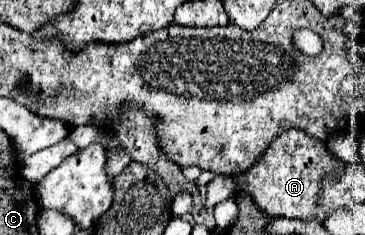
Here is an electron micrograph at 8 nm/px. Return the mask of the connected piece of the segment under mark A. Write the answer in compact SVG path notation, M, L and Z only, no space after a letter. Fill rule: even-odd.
M289 129L277 135L277 139L267 147L265 155L261 155L261 159L249 167L249 171L231 175L235 185L233 199L249 195L267 215L311 219L313 211L317 211L317 191L321 191L321 179L325 179L325 175L337 175L341 167L345 167L345 161L329 153L323 141L309 137L301 129Z

